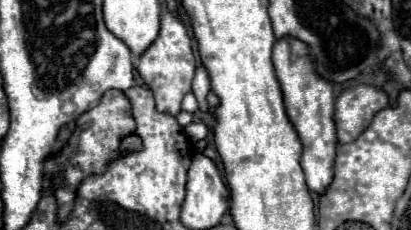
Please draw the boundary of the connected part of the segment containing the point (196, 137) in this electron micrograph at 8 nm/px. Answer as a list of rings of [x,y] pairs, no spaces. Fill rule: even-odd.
[[[192,122],[188,126],[186,126],[184,130],[185,130],[186,136],[194,142],[203,140],[208,135],[207,127],[201,122],[199,123]]]

